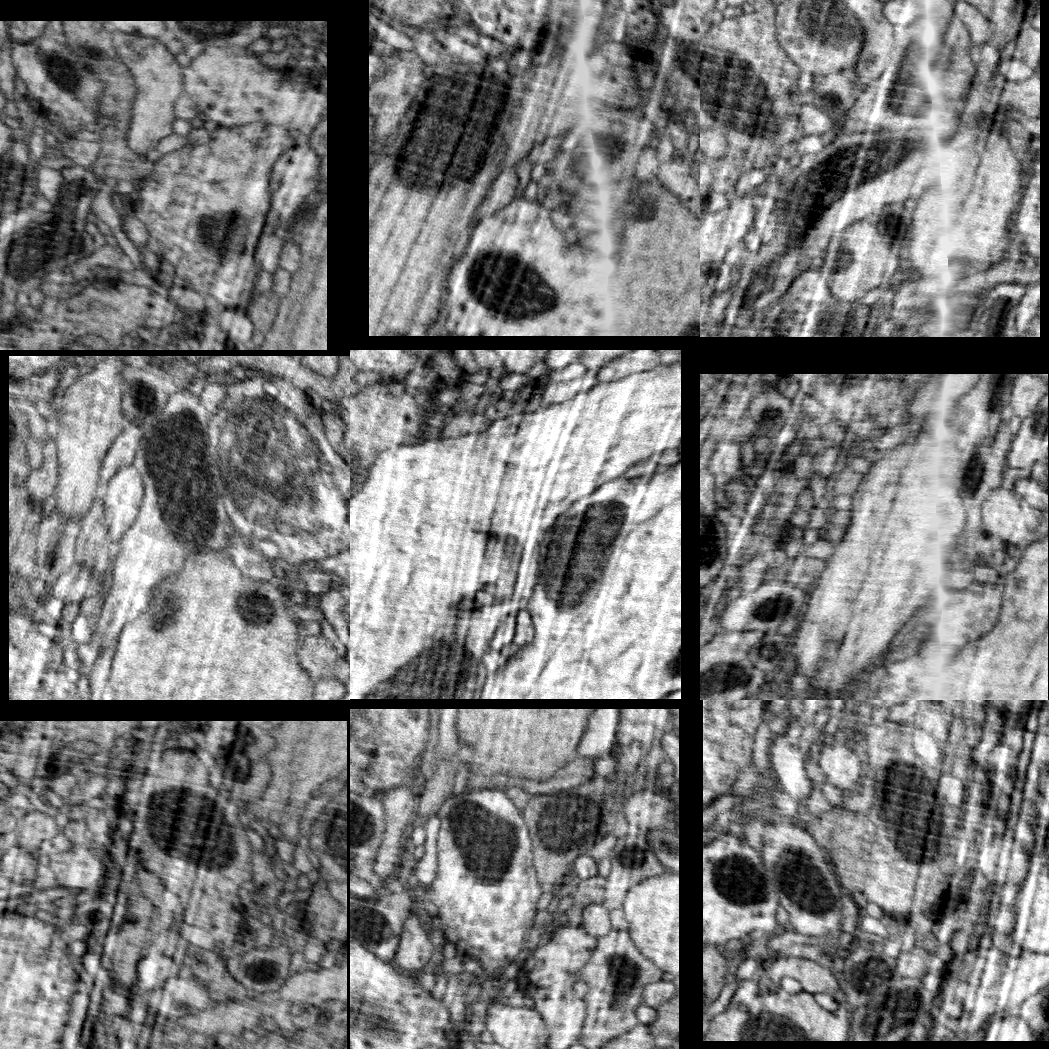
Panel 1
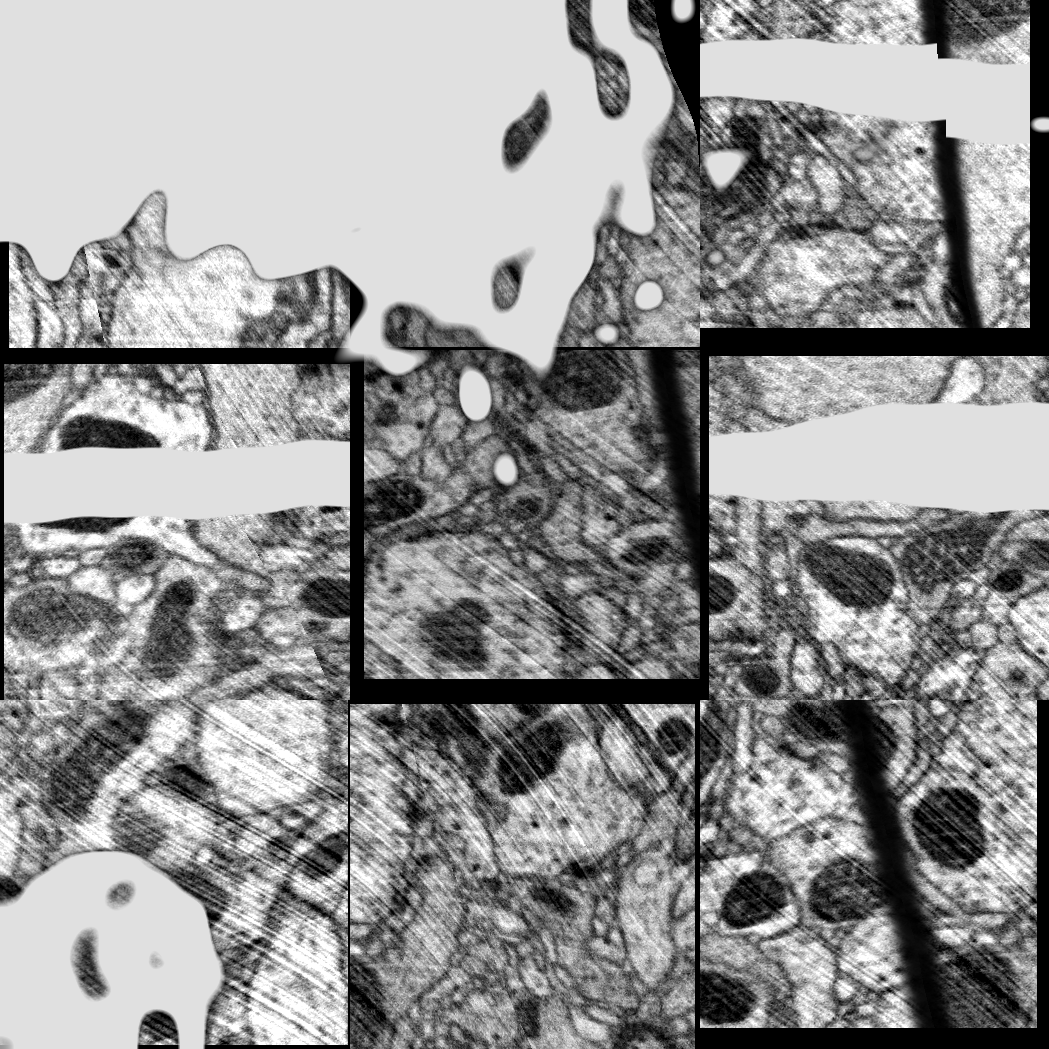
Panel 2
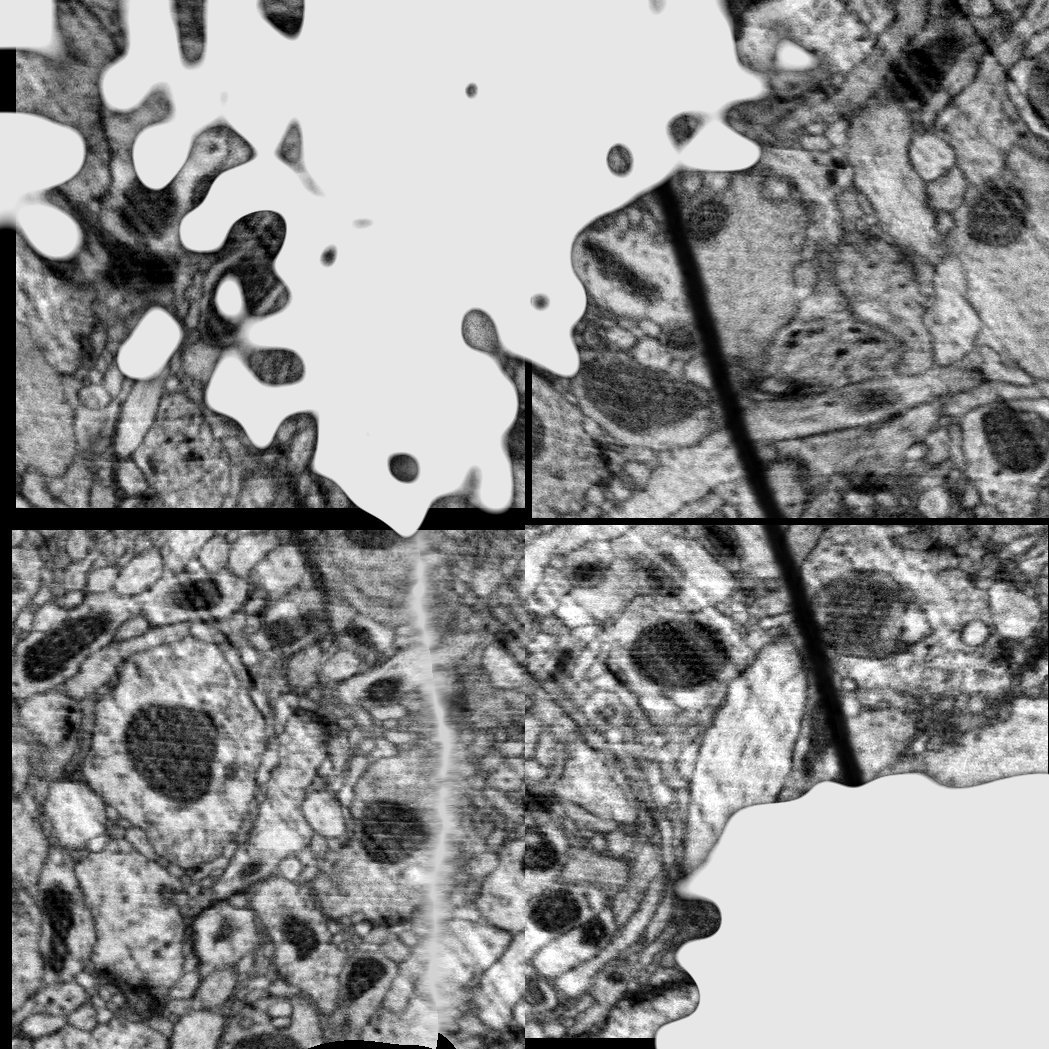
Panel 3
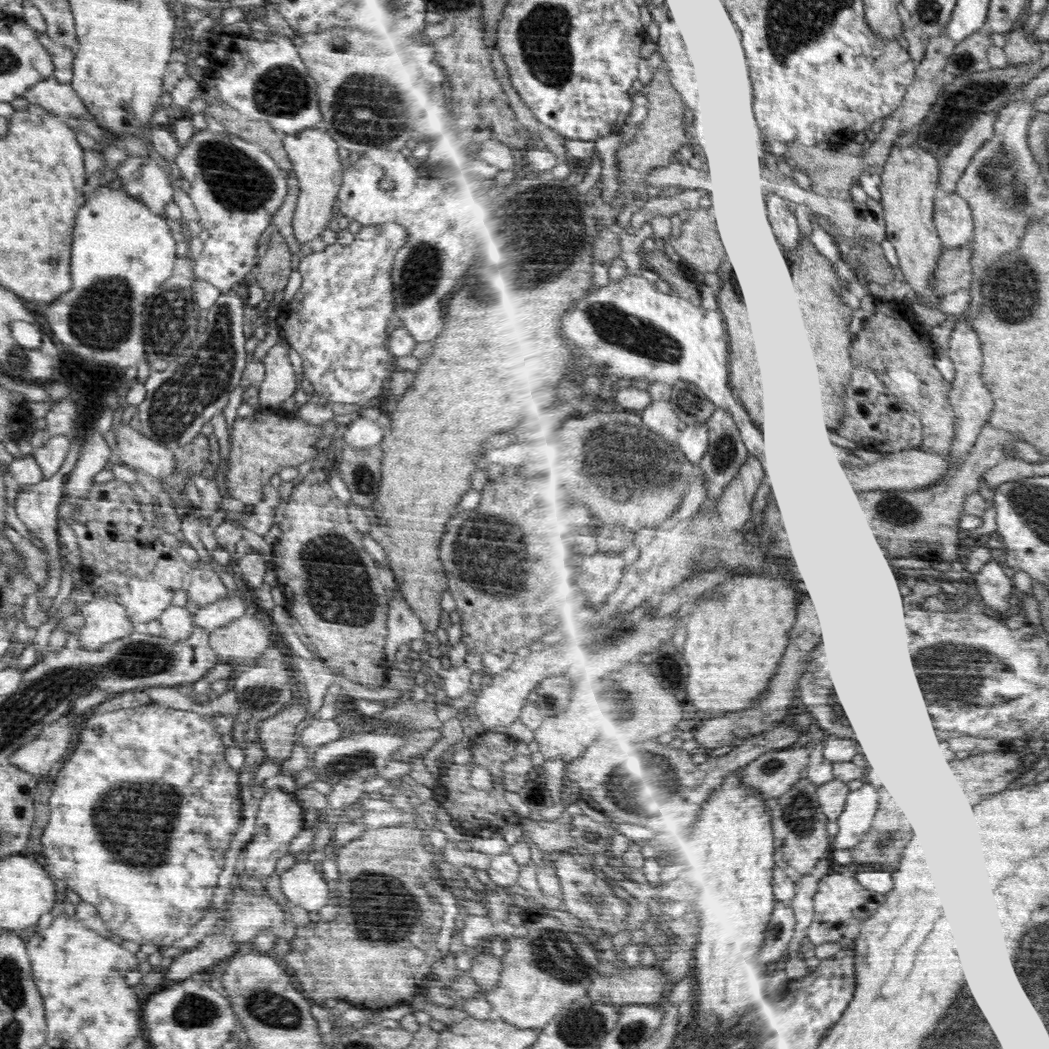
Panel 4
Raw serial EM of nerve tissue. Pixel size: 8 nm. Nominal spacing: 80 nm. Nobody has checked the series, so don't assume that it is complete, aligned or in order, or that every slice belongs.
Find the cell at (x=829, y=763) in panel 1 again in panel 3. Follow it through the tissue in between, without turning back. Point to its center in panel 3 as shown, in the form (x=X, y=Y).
(x=324, y=813)

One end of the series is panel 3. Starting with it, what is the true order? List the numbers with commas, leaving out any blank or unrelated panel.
3, 4, 2, 1

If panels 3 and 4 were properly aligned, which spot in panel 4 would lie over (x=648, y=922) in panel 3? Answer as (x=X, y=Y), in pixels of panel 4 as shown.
(x=676, y=1023)

